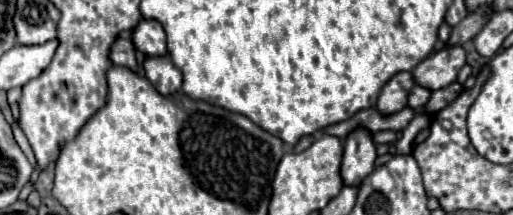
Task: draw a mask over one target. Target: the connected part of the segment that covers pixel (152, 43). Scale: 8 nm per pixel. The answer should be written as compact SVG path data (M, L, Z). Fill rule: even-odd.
M142 20L134 30L134 46L144 56L166 56L166 34L154 20Z

